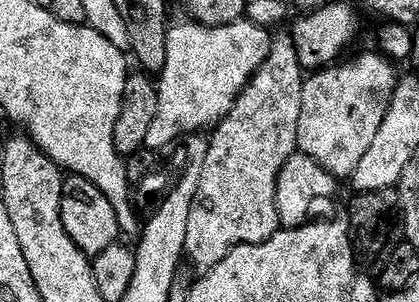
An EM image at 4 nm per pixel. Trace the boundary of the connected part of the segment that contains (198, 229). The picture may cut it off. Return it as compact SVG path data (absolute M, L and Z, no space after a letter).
M274 35L272 41L267 58L259 66L257 73L249 79L248 86L234 100L228 114L212 129L207 140L209 149L203 162L203 174L199 178L195 202L191 202L185 243L188 263L190 260L201 274L219 266L219 262L223 262L223 258L227 258L233 248L238 248L241 244L267 242L281 228L279 210L275 206L275 190L283 166L298 151L297 131L306 77L303 75L291 36Z

